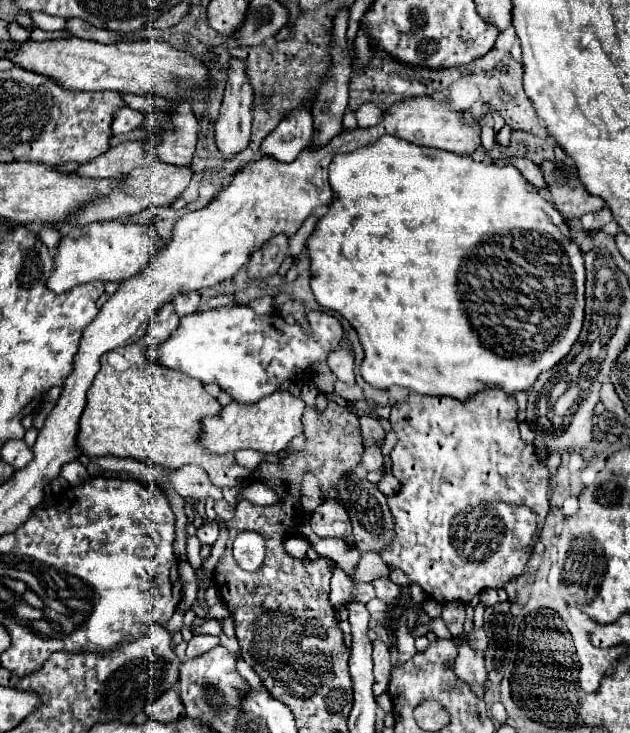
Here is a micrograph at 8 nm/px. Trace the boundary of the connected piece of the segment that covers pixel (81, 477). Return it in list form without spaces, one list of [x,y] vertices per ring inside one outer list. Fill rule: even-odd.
[[[72,461],[72,463],[66,463],[62,467],[62,477],[70,483],[70,485],[80,485],[80,483],[86,483],[90,479],[86,467],[78,461]]]

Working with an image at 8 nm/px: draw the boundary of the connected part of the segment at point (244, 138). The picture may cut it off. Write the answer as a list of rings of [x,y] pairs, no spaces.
[[[232,59],[230,61],[230,71],[228,71],[228,83],[222,99],[222,107],[218,113],[218,119],[214,123],[214,137],[216,137],[216,147],[220,149],[224,159],[232,159],[236,153],[244,151],[250,143],[250,127],[252,127],[252,87],[248,83],[248,77],[244,73],[244,61]]]

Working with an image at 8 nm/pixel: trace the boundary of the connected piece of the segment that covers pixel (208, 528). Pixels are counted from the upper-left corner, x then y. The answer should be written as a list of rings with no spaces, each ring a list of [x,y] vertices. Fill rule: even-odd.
[[[206,521],[204,525],[200,525],[200,527],[196,529],[196,535],[198,535],[198,539],[200,539],[204,545],[214,545],[216,539],[218,539],[218,531],[220,531],[218,521]]]

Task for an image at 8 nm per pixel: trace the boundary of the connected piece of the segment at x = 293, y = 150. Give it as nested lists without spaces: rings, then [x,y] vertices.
[[[310,111],[290,113],[260,145],[264,157],[272,157],[280,163],[292,163],[312,139],[312,115]]]

